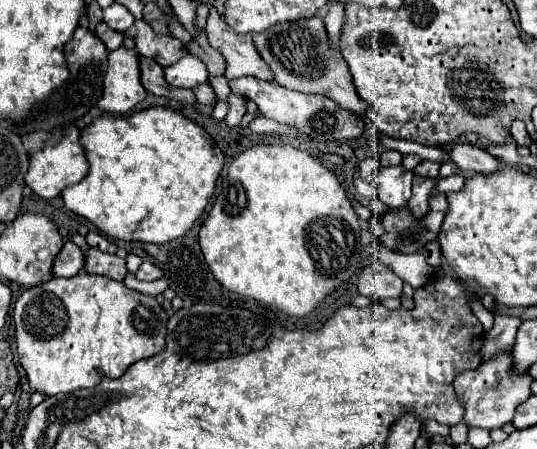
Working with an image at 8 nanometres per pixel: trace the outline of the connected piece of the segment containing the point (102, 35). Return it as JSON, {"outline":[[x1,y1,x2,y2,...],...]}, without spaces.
{"outline":[[103,21,97,25,97,29,95,29,95,35,105,43,105,47,107,47,107,51,113,51,113,49,117,49,121,43,123,43,123,33,119,33,119,31,111,31]]}

